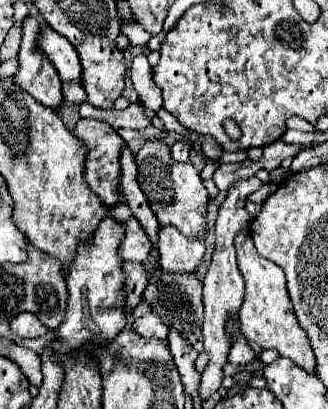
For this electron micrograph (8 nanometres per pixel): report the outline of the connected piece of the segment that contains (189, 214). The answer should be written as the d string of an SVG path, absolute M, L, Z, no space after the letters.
M145 142L135 154L139 166L139 186L147 194L149 206L161 226L175 226L187 238L207 238L207 204L209 194L203 186L199 170L191 162L177 162L169 154L165 142Z

